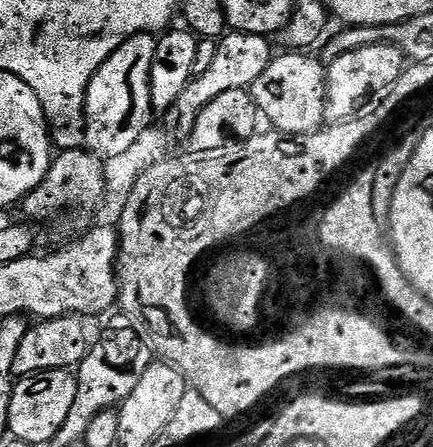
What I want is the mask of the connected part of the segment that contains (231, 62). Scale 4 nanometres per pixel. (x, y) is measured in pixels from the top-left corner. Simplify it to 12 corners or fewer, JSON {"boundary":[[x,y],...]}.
{"boundary":[[232,31],[180,98],[180,127],[230,89],[251,88],[274,58],[263,35]]}

